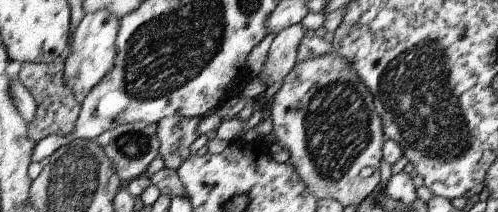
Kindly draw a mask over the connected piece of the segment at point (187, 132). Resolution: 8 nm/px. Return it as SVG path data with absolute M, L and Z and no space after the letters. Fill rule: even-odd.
M173 116L173 118L161 118L157 122L157 140L159 140L159 156L165 162L163 168L167 170L177 170L187 158L189 158L189 144L199 138L195 134L199 120L197 118L183 118L183 116Z

